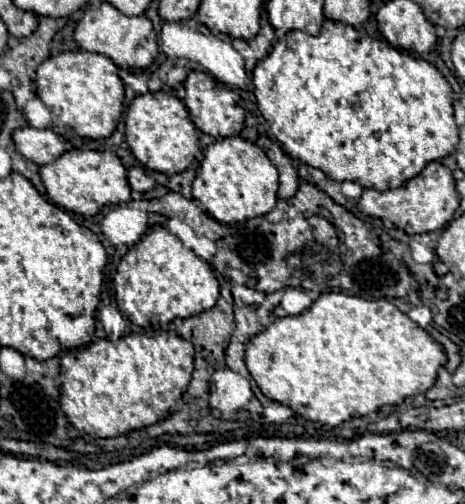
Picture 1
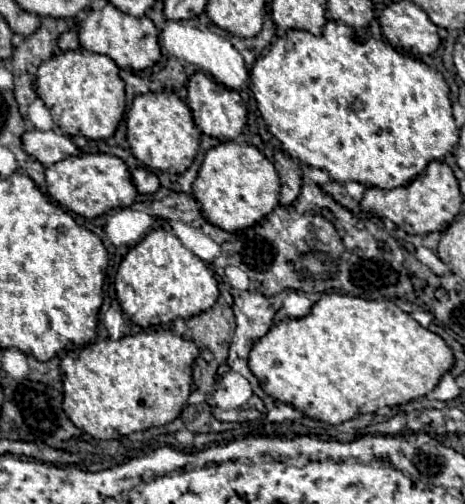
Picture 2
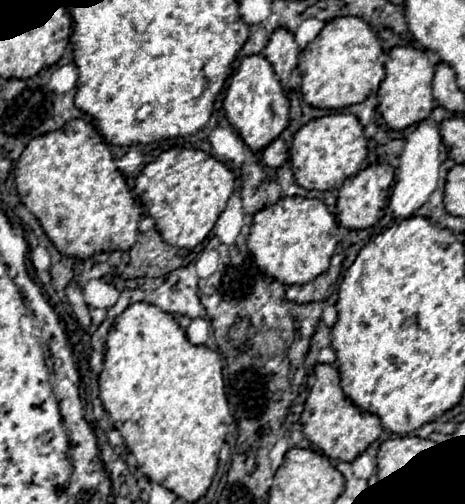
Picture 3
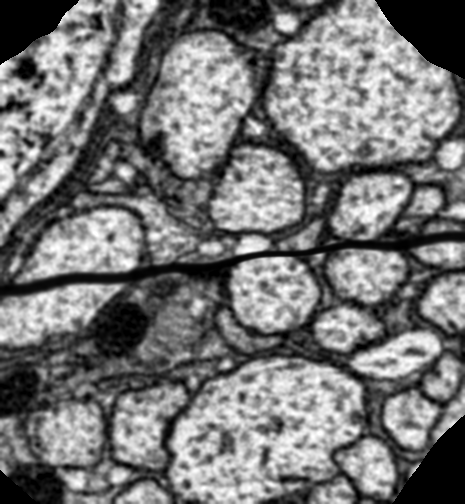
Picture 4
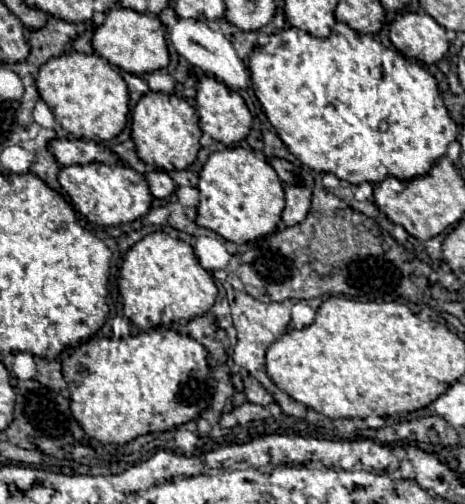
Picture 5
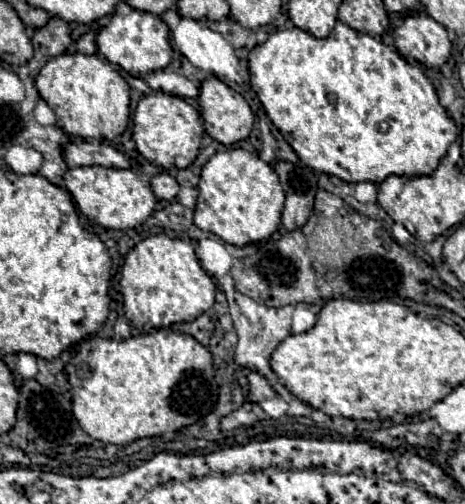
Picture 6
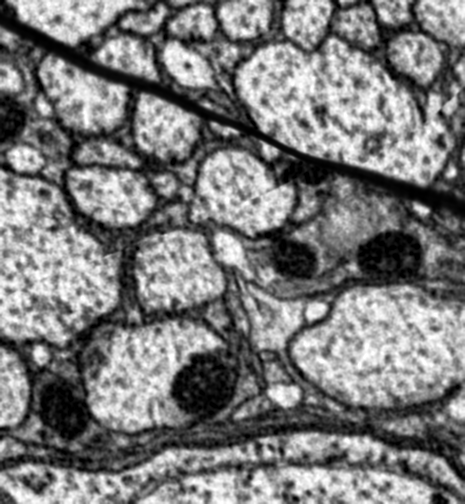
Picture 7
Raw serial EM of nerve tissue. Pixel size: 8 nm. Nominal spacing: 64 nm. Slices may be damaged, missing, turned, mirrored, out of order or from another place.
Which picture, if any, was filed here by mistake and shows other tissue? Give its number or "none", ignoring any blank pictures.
none

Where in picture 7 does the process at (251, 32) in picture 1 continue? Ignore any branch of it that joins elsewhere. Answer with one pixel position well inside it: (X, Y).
(247, 18)

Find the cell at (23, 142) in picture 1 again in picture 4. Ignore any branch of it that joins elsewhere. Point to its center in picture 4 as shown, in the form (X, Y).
(426, 201)

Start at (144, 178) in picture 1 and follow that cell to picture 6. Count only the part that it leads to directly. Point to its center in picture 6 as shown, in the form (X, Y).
(163, 186)

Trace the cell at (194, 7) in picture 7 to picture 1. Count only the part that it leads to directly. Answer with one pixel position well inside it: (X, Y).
(180, 4)

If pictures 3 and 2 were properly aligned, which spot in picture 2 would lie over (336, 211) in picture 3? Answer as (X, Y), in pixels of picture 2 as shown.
(223, 141)

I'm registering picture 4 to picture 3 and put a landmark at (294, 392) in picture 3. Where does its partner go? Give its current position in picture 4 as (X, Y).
(146, 371)

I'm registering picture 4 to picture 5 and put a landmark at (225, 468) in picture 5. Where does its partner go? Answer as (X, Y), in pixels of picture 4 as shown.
(76, 113)

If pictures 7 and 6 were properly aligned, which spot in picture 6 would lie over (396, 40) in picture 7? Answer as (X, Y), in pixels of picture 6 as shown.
(407, 29)

